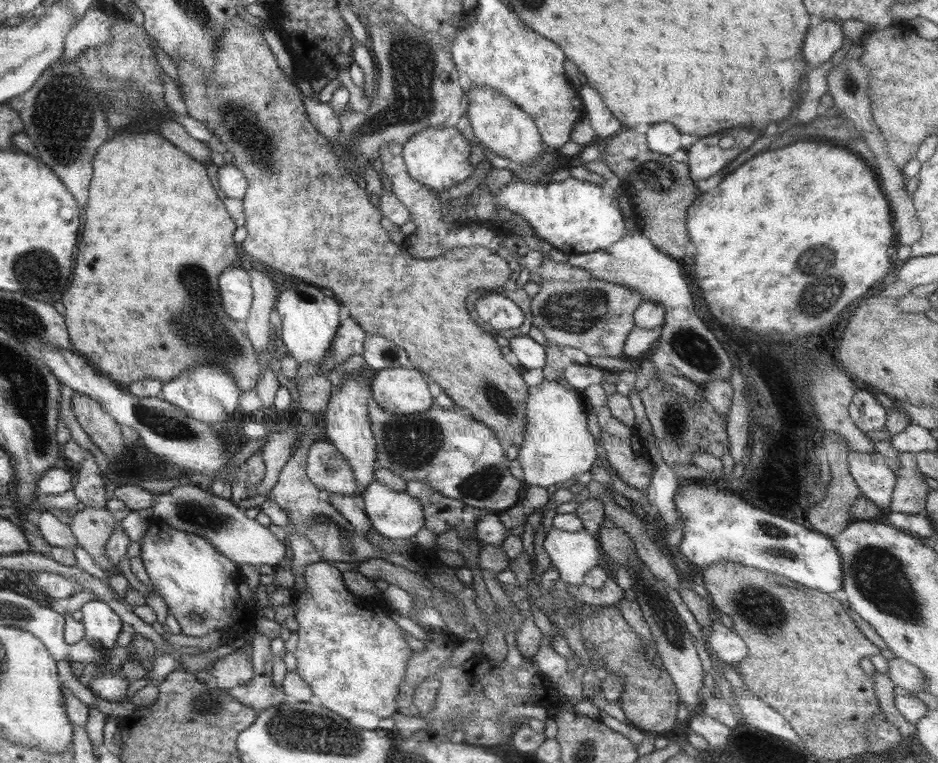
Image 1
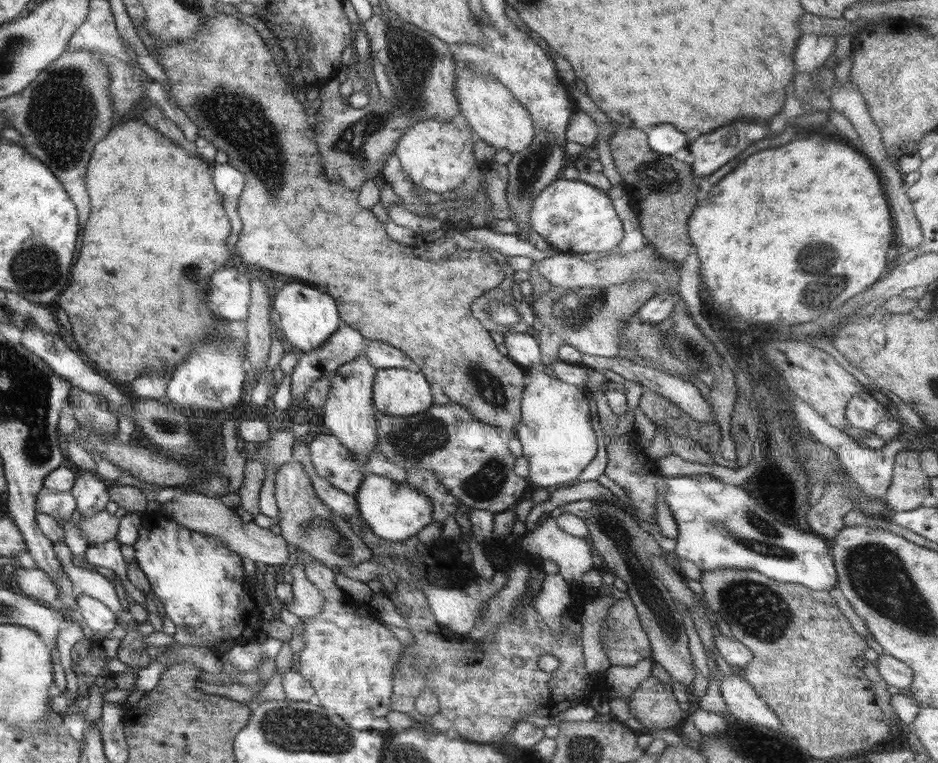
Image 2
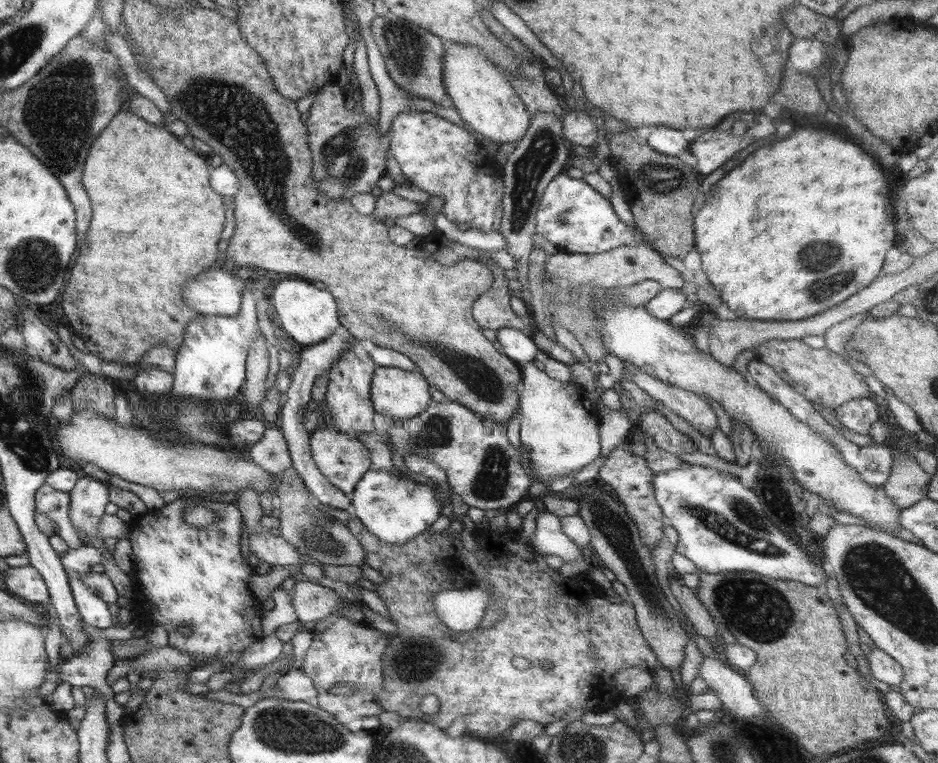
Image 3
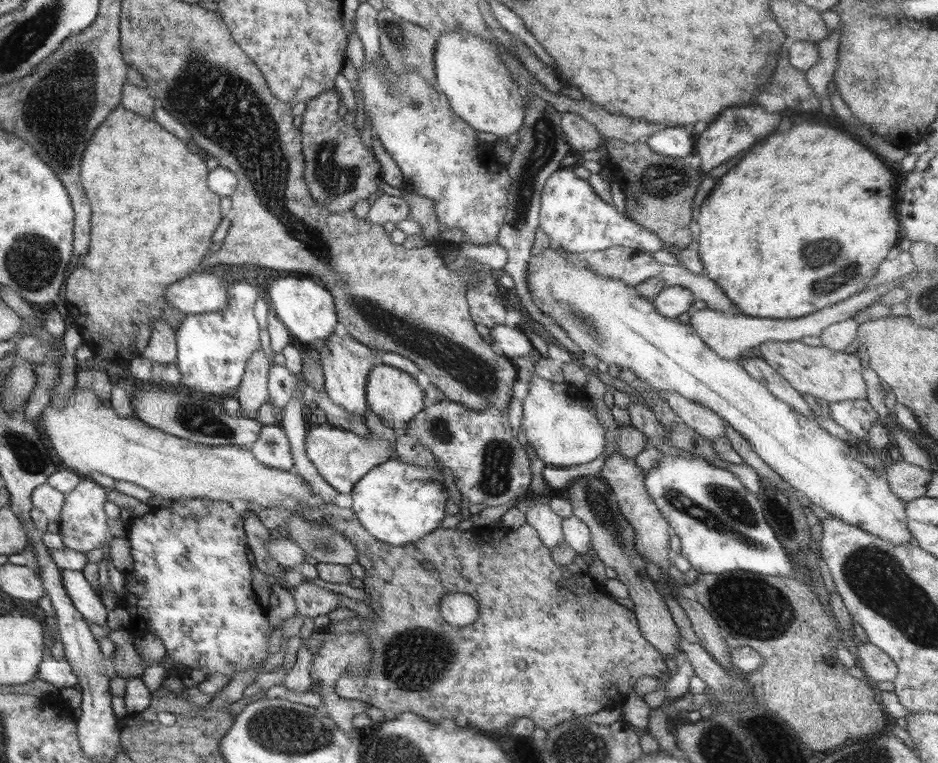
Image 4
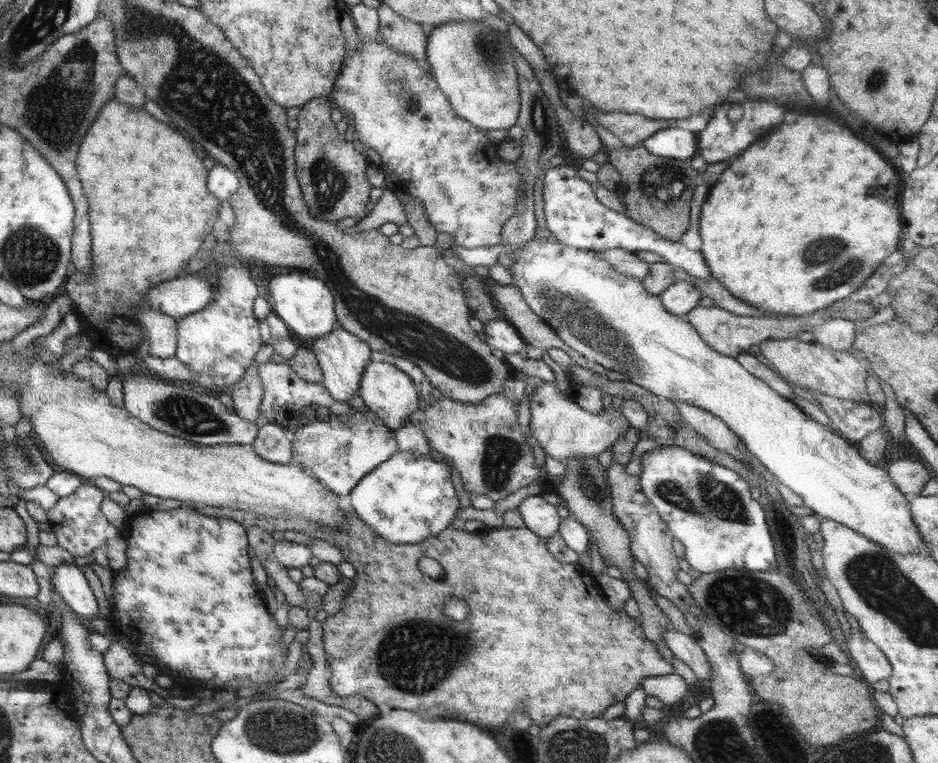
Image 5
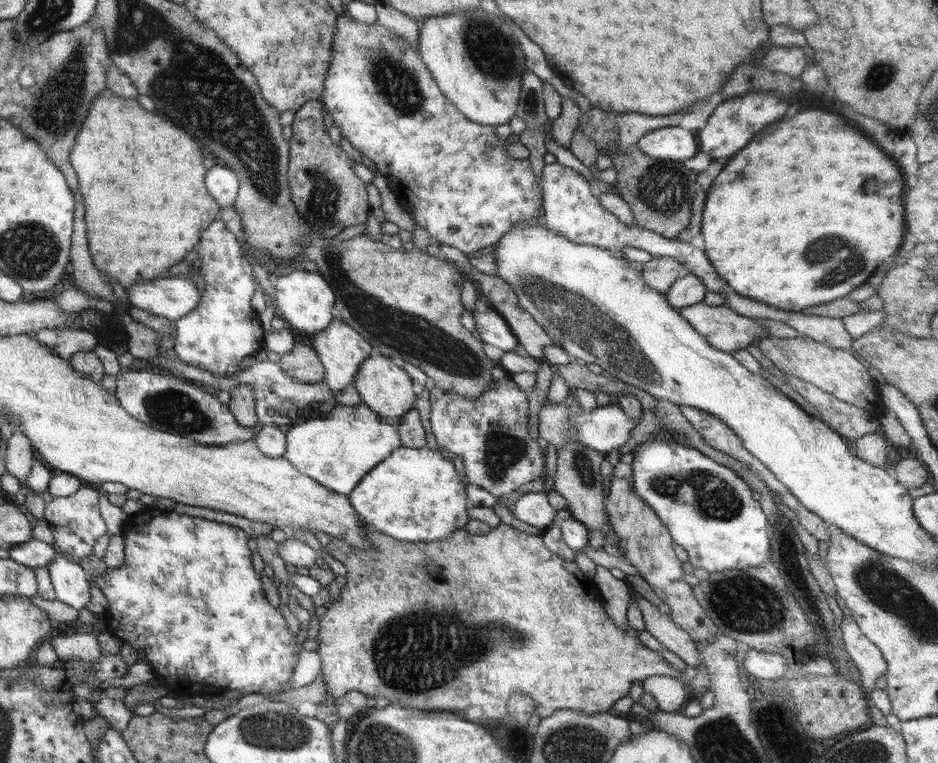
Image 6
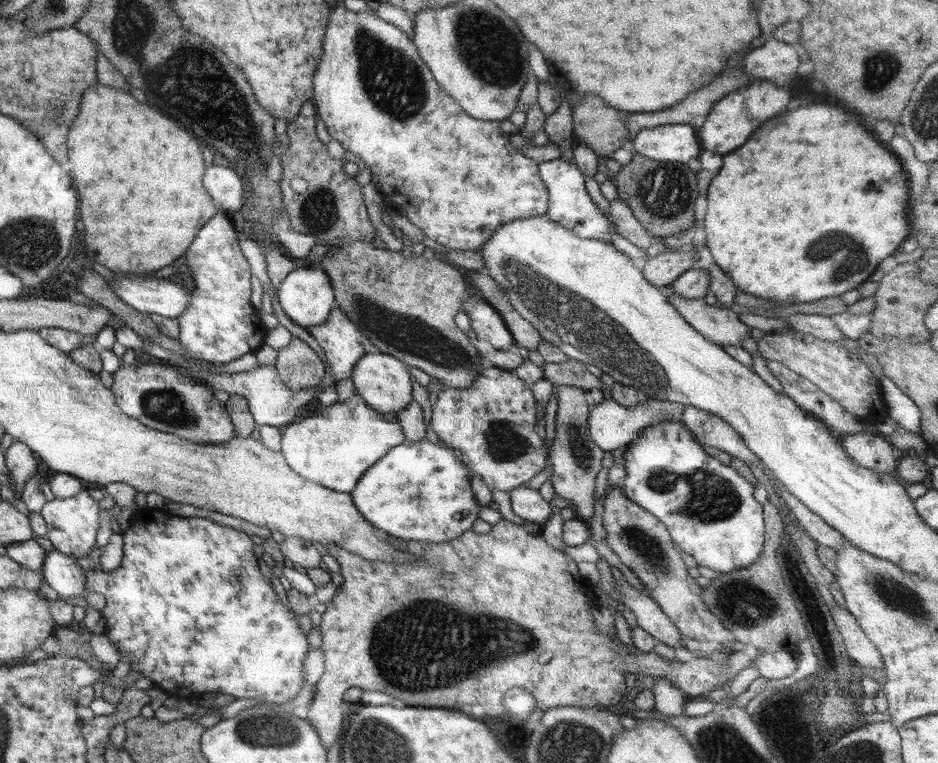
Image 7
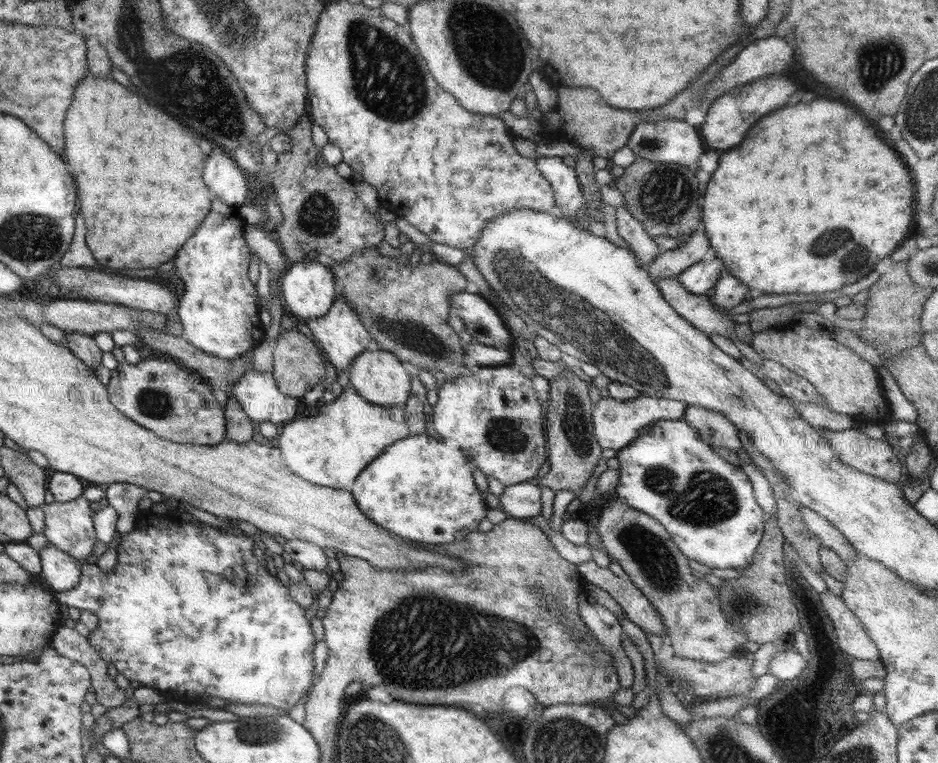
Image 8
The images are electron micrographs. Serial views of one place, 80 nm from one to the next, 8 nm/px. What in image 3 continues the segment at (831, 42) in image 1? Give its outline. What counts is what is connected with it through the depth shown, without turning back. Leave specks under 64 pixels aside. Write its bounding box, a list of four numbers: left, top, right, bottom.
[788,38,826,74]

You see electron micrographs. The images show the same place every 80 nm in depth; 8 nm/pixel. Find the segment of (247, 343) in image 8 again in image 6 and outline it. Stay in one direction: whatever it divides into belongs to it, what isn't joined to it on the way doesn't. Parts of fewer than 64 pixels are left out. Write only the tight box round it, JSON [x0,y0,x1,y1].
[173,220,264,377]

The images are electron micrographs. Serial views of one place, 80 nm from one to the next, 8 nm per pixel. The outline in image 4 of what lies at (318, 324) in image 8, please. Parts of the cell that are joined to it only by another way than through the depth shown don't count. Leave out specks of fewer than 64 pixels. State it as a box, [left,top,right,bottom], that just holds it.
[316,335,375,418]

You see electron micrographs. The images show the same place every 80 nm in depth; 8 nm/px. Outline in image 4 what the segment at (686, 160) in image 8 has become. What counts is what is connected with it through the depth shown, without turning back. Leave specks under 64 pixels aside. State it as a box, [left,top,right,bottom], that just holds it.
[646,128,695,158]

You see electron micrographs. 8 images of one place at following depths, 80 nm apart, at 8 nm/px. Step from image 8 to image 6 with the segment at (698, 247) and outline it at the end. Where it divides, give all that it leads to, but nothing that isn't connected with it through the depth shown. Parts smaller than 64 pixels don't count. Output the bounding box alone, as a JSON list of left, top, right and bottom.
[641,257,687,294]

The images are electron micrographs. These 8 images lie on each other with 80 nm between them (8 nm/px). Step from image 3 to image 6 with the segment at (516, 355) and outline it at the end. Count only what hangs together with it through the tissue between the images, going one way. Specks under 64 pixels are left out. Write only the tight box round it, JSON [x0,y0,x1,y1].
[473,309,519,353]

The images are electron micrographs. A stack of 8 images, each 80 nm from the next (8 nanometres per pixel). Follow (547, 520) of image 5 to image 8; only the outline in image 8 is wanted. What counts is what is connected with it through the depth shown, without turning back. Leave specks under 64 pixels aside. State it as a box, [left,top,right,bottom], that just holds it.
[499,481,541,519]

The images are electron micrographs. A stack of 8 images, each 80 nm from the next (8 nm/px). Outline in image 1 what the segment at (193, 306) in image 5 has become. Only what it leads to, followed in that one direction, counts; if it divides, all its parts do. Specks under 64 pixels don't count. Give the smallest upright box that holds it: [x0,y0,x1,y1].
[219,265,253,321]

